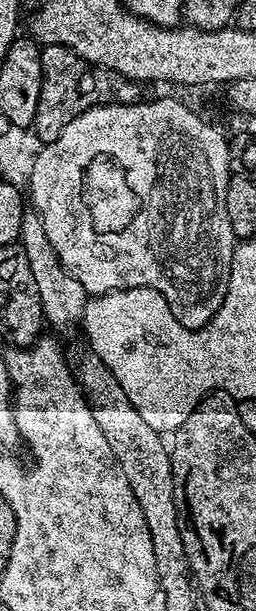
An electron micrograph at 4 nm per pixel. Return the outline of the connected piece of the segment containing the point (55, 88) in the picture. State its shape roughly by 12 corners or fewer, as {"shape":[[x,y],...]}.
{"shape":[[64,46],[41,49],[33,131],[46,144],[95,106],[140,87]]}

